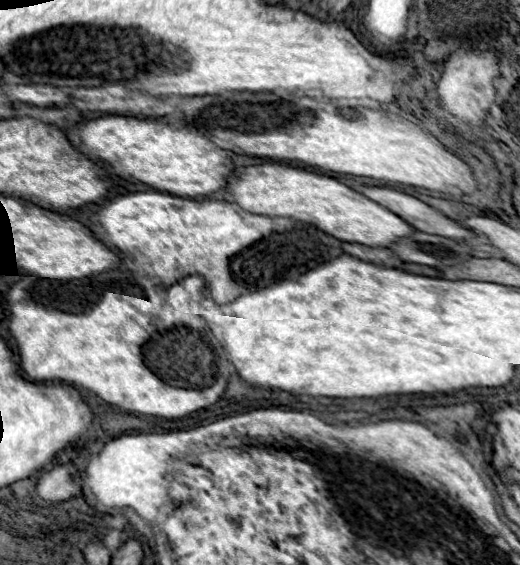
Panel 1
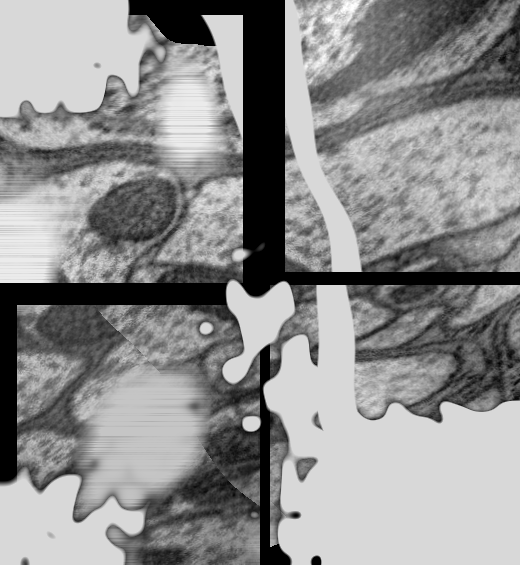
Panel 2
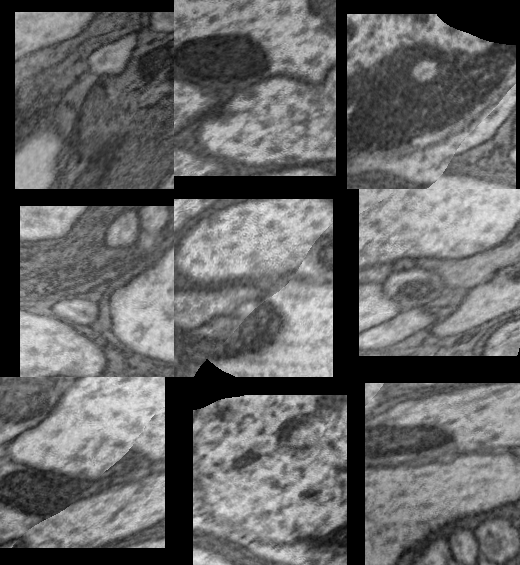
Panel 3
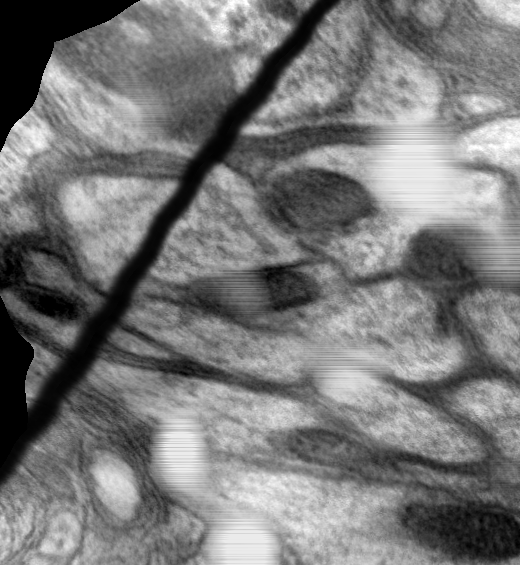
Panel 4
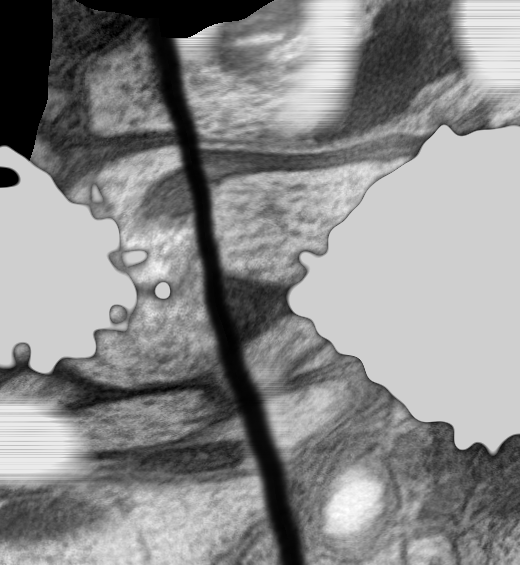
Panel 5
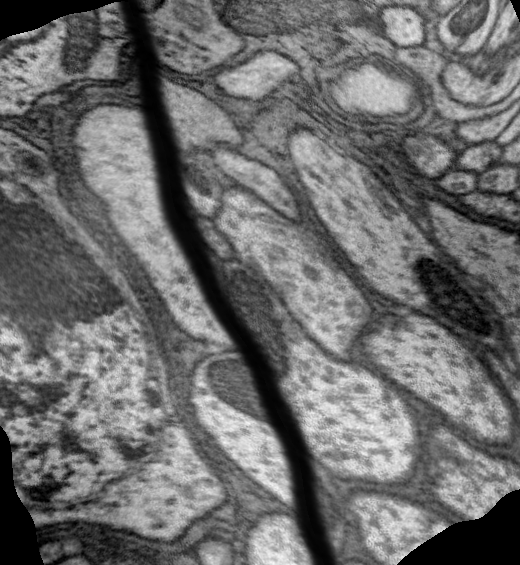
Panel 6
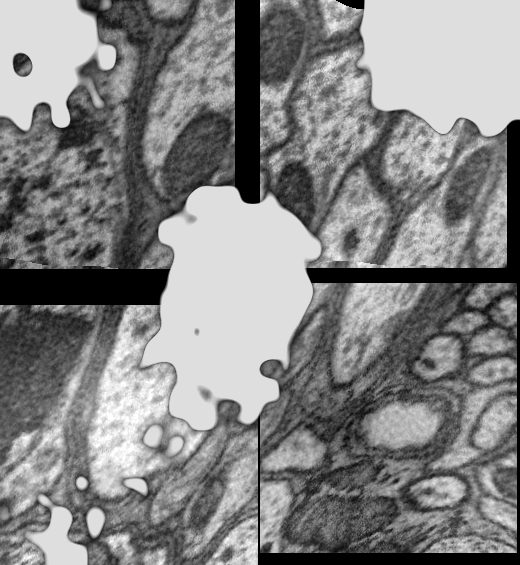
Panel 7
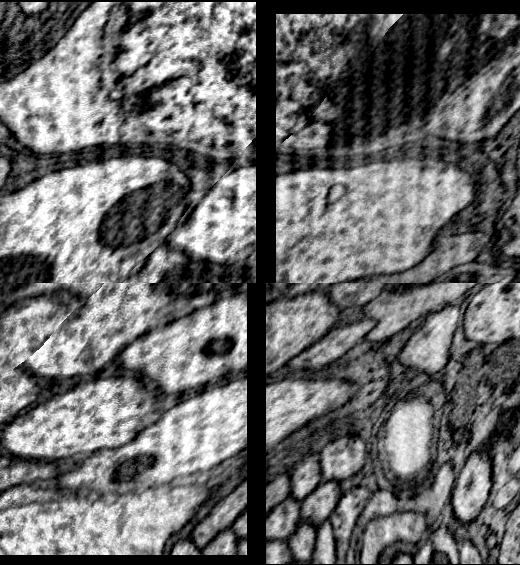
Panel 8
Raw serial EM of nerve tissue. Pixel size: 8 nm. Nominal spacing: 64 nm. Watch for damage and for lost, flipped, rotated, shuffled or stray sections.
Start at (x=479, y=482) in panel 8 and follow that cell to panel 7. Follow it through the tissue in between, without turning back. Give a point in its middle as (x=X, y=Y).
(x=444, y=491)

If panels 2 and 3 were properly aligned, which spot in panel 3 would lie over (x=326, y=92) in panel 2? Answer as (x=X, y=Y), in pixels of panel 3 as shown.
(x=335, y=534)

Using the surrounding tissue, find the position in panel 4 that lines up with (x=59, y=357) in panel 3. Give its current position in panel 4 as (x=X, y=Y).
(x=489, y=152)

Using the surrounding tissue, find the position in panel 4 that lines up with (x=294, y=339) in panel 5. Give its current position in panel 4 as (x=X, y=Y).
(x=183, y=328)

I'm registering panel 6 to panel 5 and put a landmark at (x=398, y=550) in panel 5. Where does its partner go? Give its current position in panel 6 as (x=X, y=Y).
(x=420, y=49)

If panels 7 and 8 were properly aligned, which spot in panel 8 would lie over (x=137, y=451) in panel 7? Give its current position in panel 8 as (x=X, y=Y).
(x=435, y=209)

